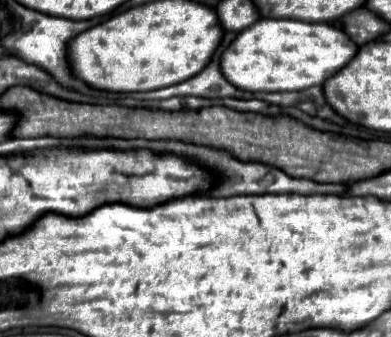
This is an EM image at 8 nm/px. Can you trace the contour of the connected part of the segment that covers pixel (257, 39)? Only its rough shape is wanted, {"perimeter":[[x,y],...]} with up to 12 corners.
{"perimeter":[[261,17],[219,67],[243,91],[323,85],[357,49],[335,25]]}

